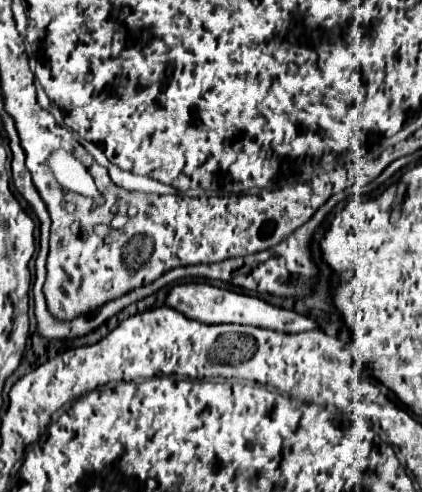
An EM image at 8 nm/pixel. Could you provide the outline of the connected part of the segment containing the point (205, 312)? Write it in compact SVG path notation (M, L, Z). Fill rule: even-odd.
M195 282L177 284L177 286L173 286L173 290L167 296L167 306L181 312L183 316L187 316L191 320L199 320L203 324L227 324L227 322L251 324L251 326L259 326L259 328L271 328L275 332L285 332L285 334L299 334L299 332L309 332L309 330L319 328L315 320L301 316L293 310L277 308L277 306L271 306L255 296L221 290L211 284L195 284Z

